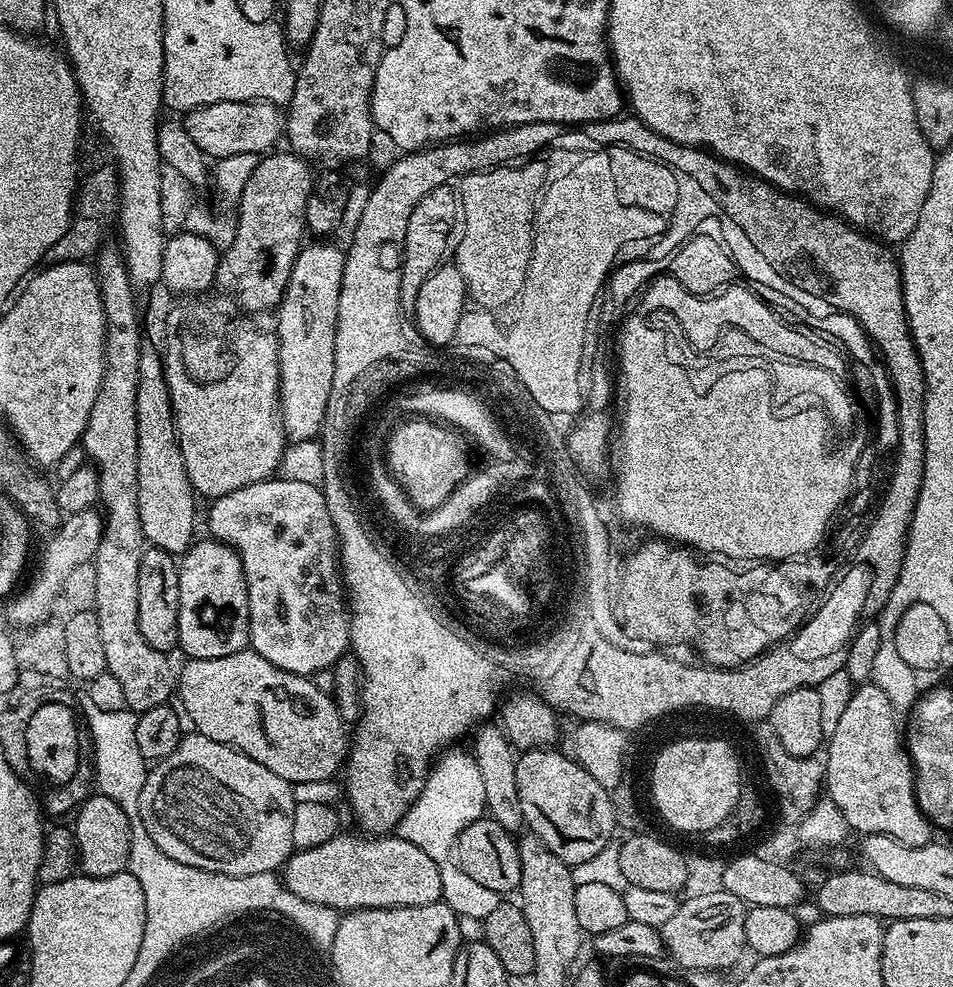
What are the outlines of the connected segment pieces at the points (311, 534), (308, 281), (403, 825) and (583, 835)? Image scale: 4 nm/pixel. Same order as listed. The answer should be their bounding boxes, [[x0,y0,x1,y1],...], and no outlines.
[[207,478,350,677],[275,242,345,441],[398,749,502,922],[516,747,617,865]]

